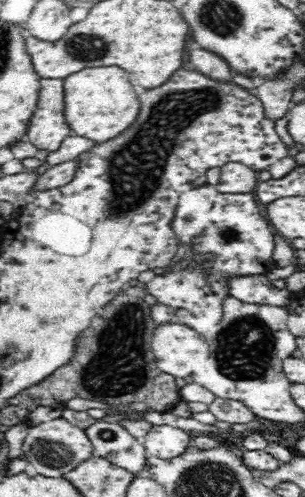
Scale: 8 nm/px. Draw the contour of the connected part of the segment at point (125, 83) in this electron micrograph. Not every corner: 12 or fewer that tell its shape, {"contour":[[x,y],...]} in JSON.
{"contour":[[119,66],[63,79],[71,132],[95,142],[121,134],[139,98]]}

